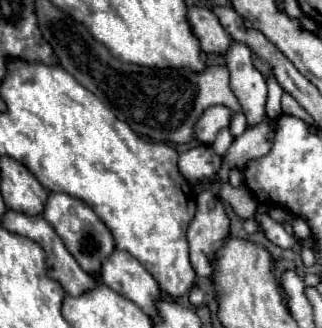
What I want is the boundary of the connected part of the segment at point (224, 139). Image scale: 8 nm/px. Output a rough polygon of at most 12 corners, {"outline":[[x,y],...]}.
{"outline":[[229,127],[219,131],[213,149],[217,155],[225,155],[233,137]]}

